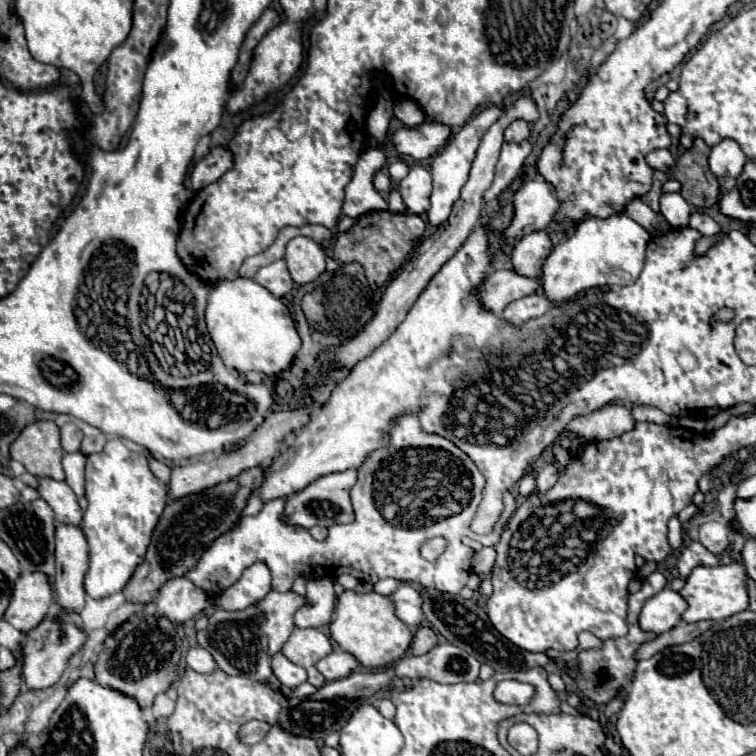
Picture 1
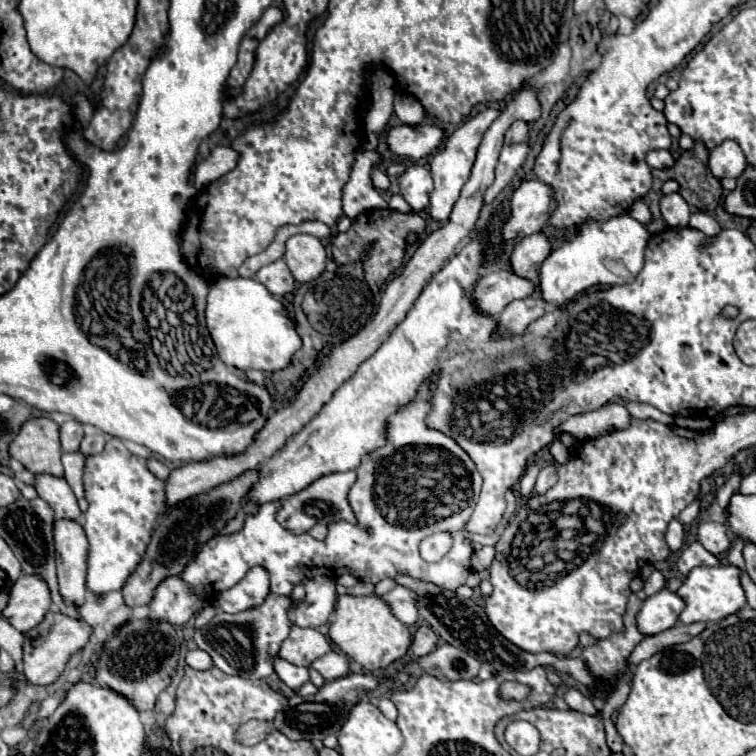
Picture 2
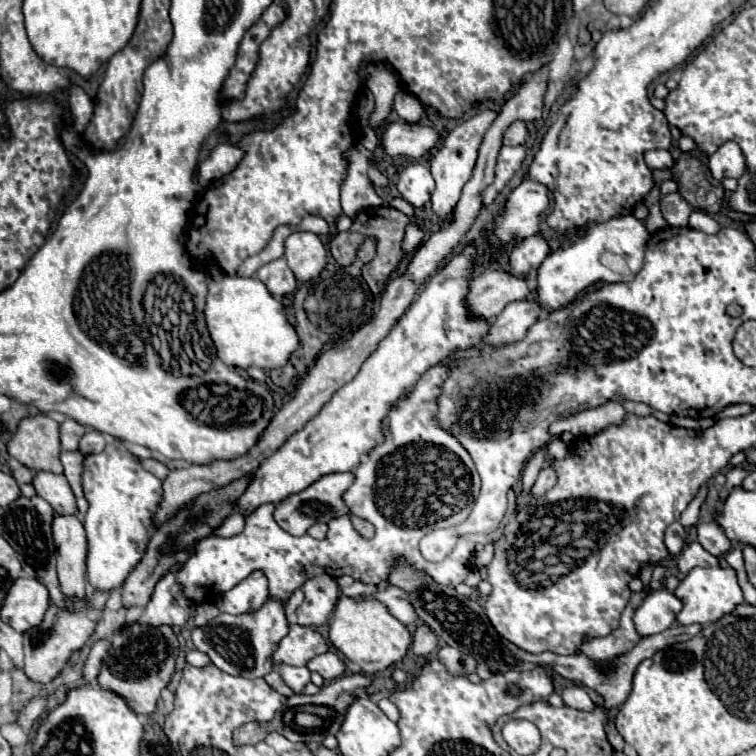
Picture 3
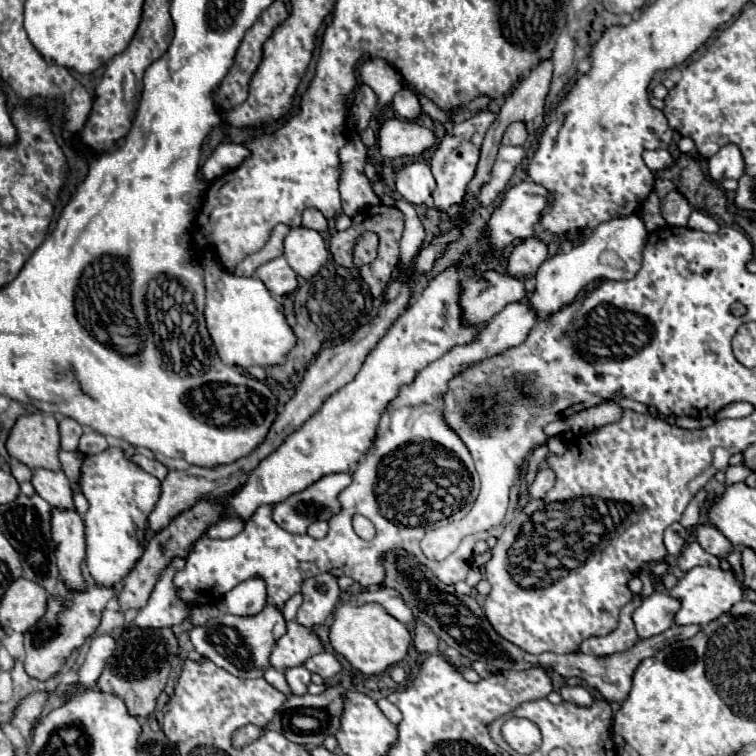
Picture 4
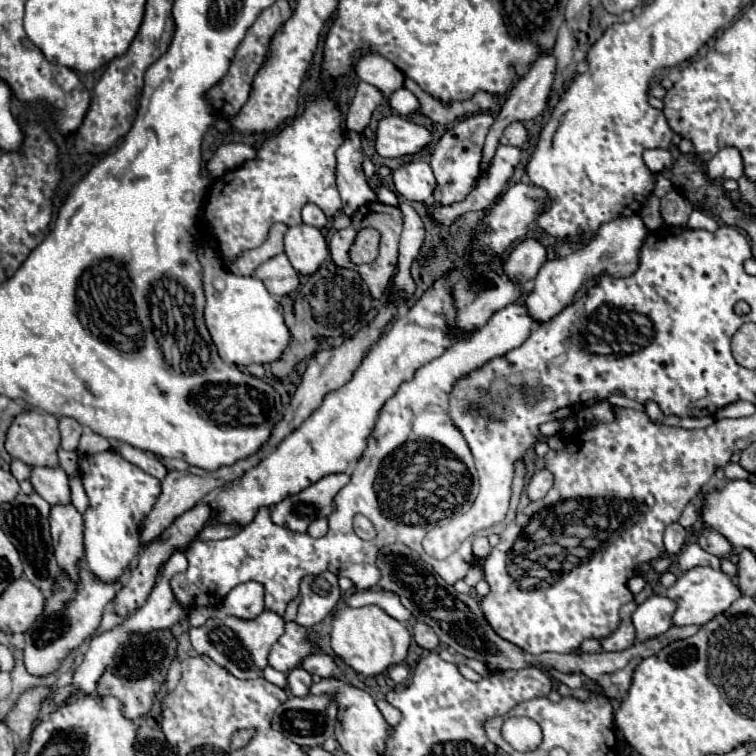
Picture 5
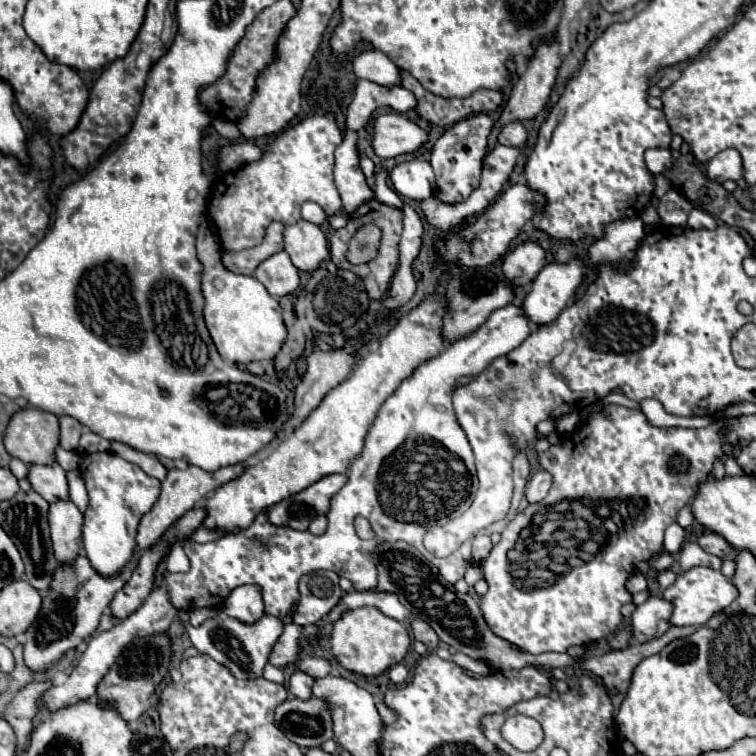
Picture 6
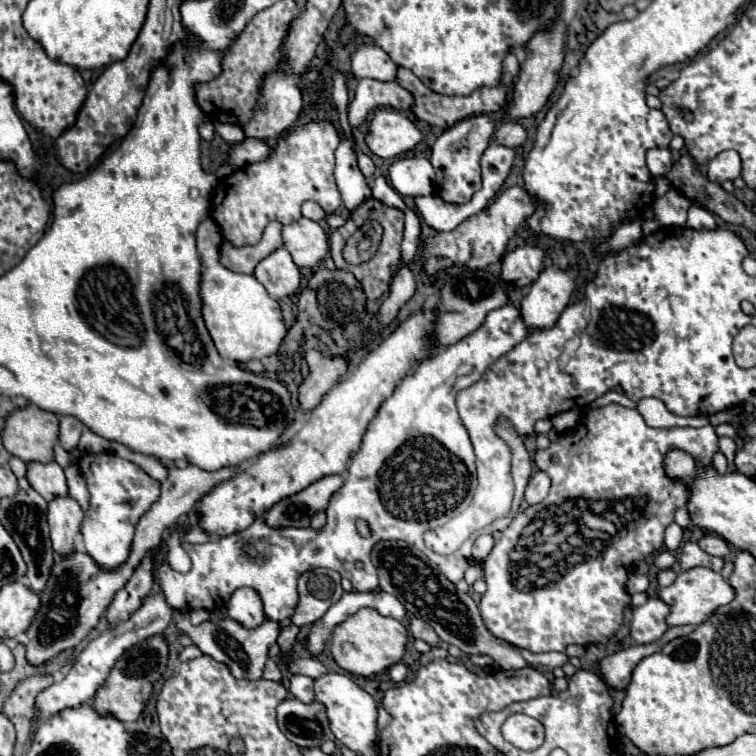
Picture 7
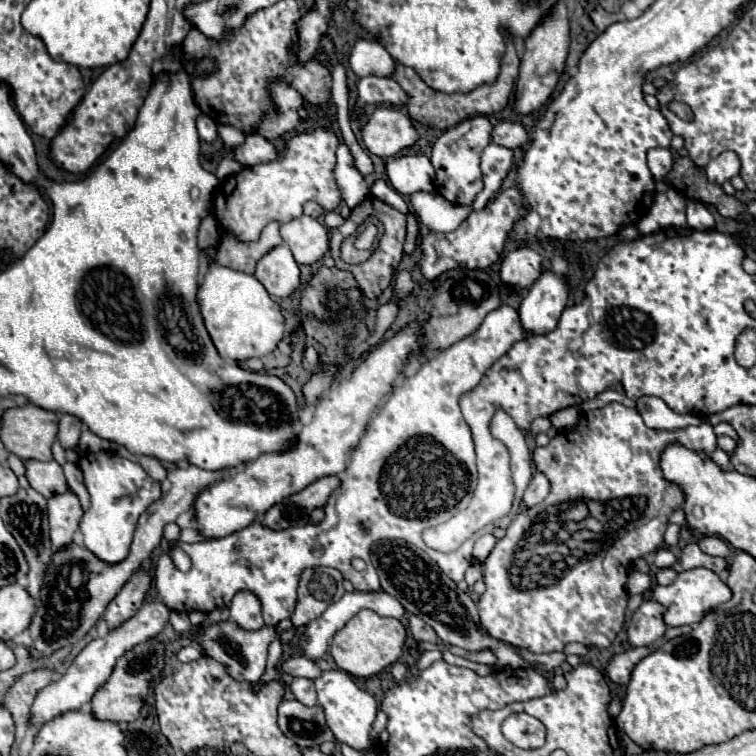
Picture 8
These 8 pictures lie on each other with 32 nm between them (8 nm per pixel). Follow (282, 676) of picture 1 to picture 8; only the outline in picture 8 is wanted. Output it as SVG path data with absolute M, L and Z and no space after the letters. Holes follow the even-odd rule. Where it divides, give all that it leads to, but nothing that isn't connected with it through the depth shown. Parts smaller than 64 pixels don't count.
M294 678L290 684L292 694L296 696L296 700L300 700L306 706L314 706L316 704L316 692L314 692L314 682L310 678Z

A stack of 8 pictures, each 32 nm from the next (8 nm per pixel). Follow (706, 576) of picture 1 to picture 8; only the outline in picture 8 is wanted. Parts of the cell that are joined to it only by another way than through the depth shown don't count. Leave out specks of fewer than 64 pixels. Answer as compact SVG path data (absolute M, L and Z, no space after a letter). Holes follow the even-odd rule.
M692 568L680 572L678 578L670 586L656 586L654 600L666 606L664 622L666 626L684 626L684 624L698 624L710 610L728 602L732 598L732 590L720 580L720 576L708 568Z

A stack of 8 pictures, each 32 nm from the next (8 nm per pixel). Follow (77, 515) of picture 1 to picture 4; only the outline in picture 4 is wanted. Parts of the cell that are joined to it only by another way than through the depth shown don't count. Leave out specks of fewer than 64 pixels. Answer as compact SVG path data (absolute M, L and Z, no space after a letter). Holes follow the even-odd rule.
M42 468L34 470L32 486L36 488L38 496L42 496L48 504L52 504L52 508L74 510L74 494L64 472L52 472Z

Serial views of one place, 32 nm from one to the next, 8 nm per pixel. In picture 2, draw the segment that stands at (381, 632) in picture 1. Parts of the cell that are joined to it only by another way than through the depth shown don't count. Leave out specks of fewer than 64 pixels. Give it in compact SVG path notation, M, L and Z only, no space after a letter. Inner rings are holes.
M376 594L338 596L334 618L330 622L330 638L342 652L346 652L354 662L358 662L368 672L386 668L394 660L400 660L412 642L412 634L408 626L402 624L388 608L388 602L384 602Z

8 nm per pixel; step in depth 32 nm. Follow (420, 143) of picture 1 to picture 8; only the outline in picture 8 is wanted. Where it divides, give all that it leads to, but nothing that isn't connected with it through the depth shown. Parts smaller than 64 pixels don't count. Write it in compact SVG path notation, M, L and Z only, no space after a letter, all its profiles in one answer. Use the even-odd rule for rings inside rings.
M380 106L362 128L362 138L372 154L392 158L404 148L410 148L418 140L418 132L410 116L404 116L396 108Z

